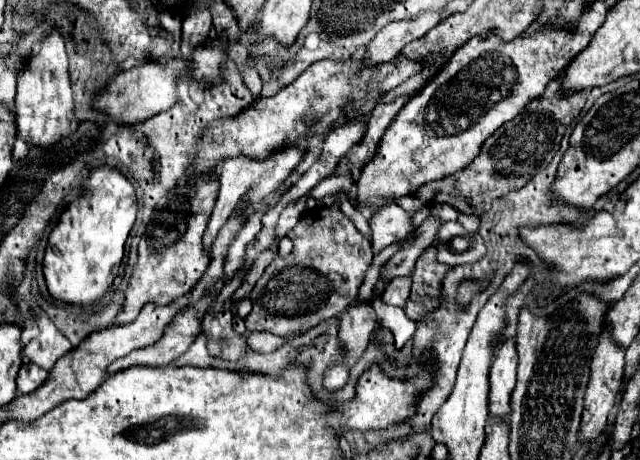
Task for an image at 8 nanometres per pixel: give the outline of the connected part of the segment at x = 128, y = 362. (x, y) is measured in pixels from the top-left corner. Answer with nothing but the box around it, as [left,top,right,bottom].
[109,294,213,372]

